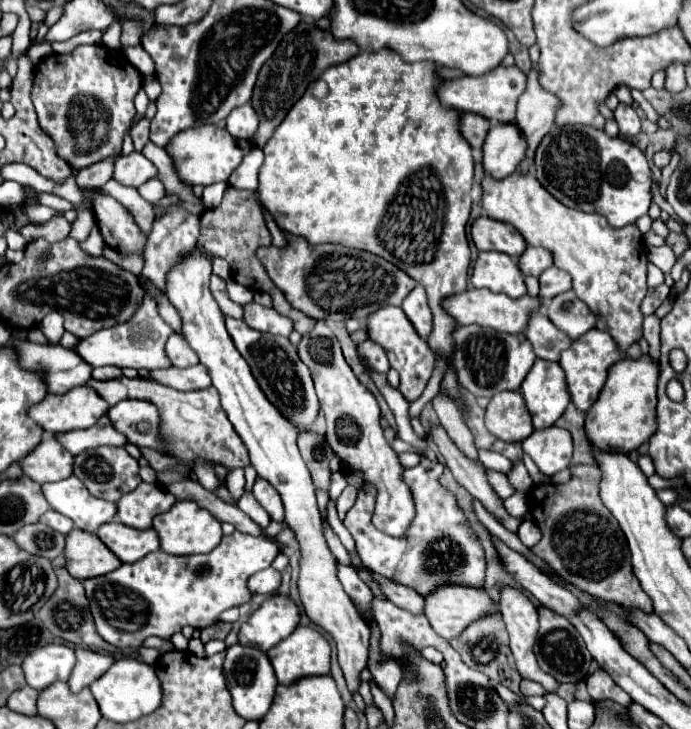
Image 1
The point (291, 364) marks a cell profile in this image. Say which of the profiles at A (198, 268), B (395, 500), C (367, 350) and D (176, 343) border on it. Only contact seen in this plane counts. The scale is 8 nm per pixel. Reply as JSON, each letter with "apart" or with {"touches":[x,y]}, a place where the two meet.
{"A":{"touches":[255,377]},"B":{"touches":[310,375]},"C":"apart","D":"apart"}

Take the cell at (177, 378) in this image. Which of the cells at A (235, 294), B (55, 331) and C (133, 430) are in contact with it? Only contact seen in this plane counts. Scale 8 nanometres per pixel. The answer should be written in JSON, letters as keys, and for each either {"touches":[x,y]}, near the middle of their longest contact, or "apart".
{"A":"apart","B":"apart","C":"apart"}

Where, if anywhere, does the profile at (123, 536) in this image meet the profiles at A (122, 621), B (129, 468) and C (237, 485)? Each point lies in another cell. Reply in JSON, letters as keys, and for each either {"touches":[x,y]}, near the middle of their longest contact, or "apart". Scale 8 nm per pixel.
{"A":{"touches":[141,558]},"B":"apart","C":"apart"}

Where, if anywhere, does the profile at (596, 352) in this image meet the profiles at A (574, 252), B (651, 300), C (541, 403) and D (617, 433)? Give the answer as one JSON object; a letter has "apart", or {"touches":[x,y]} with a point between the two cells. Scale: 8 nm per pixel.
{"A":{"touches":[611,336]},"B":"apart","C":{"touches":[565,380]},"D":{"touches":[604,383]}}

